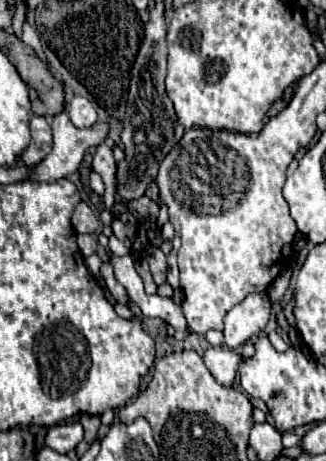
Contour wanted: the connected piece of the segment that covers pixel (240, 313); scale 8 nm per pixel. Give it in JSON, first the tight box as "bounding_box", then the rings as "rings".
{"bounding_box":[224,294,270,350],"rings":[[[250,294],[240,304],[236,304],[224,320],[226,346],[236,350],[248,338],[260,334],[270,318],[270,298],[268,294]]]}

